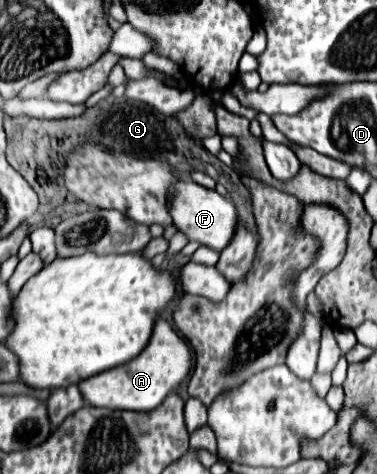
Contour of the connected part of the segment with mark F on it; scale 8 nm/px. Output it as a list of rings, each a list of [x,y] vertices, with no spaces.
[[[180,181],[176,183],[176,187],[172,187],[170,211],[174,223],[178,225],[180,231],[184,231],[190,237],[190,241],[198,241],[214,251],[226,249],[240,225],[240,215],[232,199],[226,199],[218,191],[204,189],[192,181]]]

